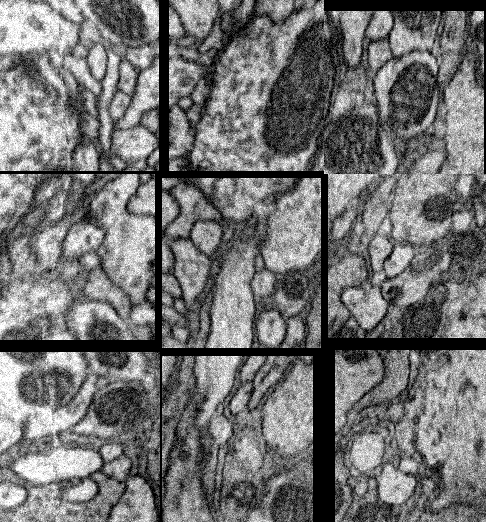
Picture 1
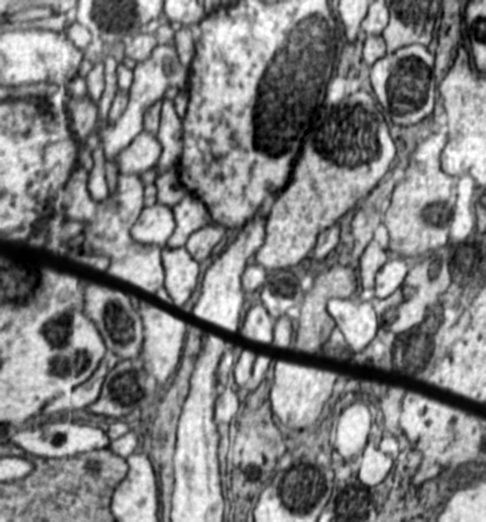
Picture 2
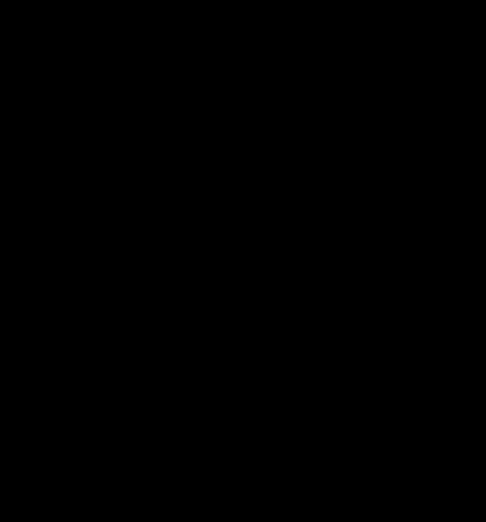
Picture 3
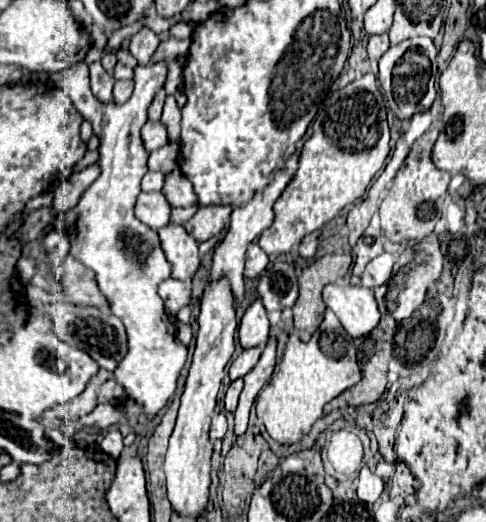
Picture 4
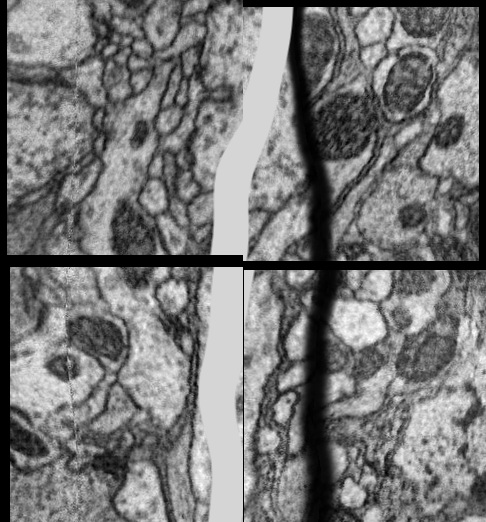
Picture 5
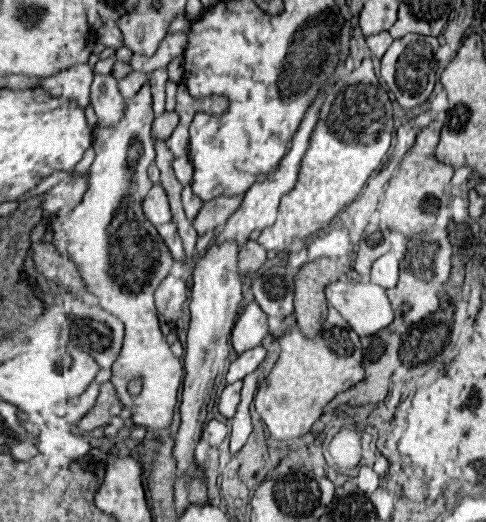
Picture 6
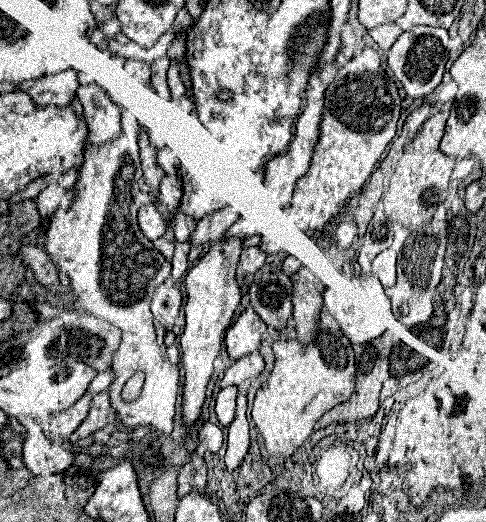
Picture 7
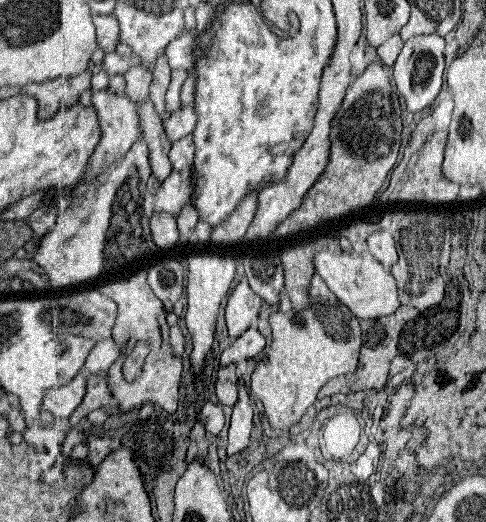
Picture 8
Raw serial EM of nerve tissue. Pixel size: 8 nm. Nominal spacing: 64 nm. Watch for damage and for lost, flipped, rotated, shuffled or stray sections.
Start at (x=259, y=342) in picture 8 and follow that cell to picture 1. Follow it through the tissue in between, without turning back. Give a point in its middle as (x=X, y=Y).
(x=254, y=364)

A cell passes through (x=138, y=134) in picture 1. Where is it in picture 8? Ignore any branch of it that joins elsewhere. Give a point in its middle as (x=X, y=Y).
(x=183, y=123)

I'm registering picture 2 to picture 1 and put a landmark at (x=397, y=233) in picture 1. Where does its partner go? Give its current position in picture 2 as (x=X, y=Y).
(x=393, y=244)

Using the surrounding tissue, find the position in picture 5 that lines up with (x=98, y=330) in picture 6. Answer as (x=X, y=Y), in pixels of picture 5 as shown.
(x=101, y=332)

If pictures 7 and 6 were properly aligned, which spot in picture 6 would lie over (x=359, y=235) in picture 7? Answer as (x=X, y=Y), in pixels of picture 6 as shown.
(x=354, y=243)

